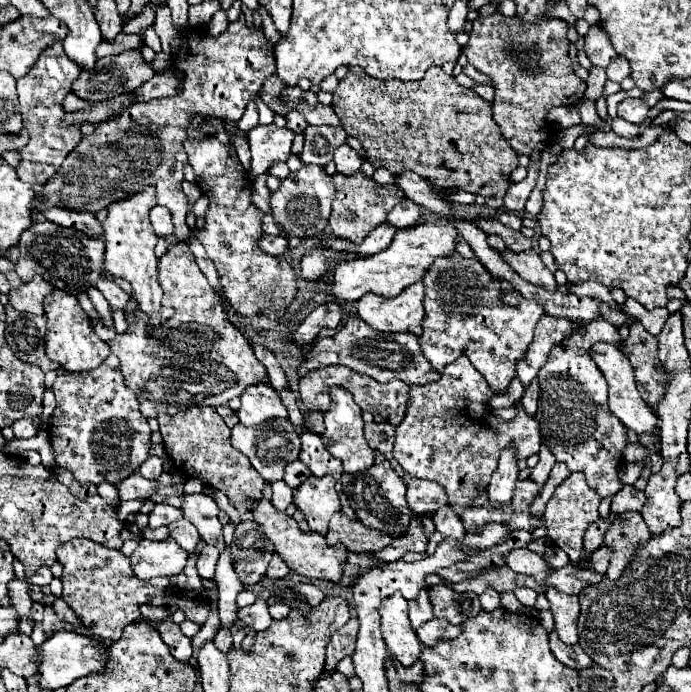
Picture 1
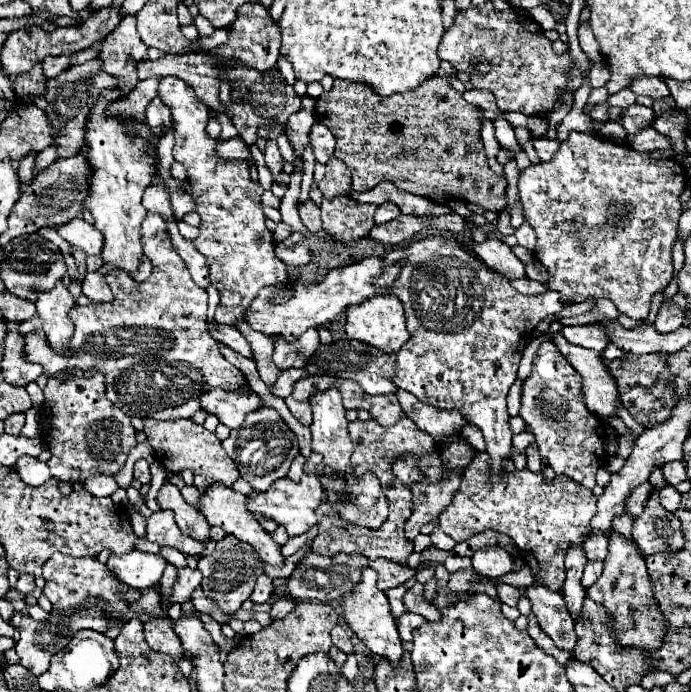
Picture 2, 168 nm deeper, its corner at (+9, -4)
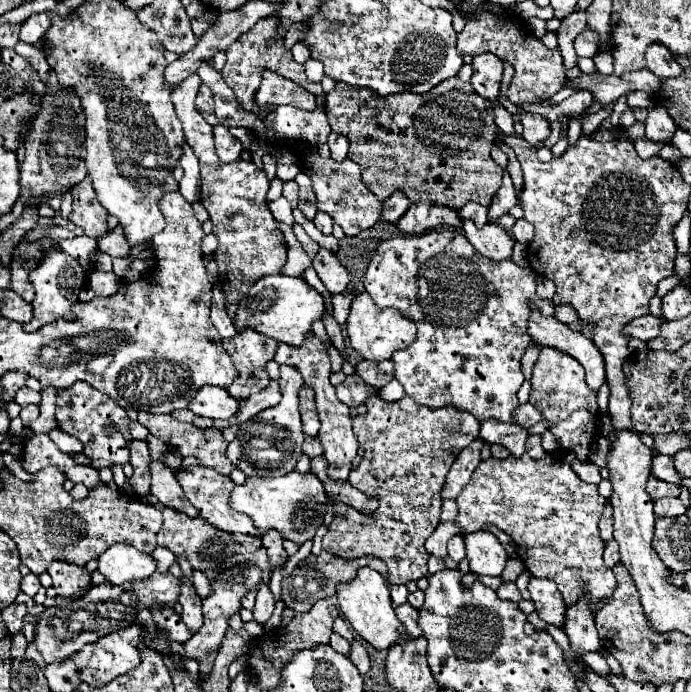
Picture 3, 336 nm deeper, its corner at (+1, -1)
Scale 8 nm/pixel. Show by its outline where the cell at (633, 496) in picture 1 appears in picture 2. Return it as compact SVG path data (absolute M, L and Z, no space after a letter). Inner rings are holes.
M648 481L642 483L642 485L638 485L638 487L632 491L632 495L628 497L628 501L626 501L626 511L638 517L638 515L644 511L646 499L650 497L650 491L652 491L652 489L654 489L654 485L650 485Z

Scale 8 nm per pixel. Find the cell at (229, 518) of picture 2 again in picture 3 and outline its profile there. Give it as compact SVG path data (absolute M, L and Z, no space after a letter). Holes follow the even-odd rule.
M192 466L188 470L178 470L176 472L176 478L182 486L182 490L186 492L186 498L194 504L194 508L200 512L200 516L214 524L216 528L220 530L226 530L226 532L240 532L240 534L246 534L250 538L260 538L258 534L258 528L254 526L254 522L250 520L250 516L246 514L240 514L236 512L232 506L230 506L230 494L234 490L234 482L228 478L228 476L222 476L220 472L216 472L214 468L206 468L206 466Z

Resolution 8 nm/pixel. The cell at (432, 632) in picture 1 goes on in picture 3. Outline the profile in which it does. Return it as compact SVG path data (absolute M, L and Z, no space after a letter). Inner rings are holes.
M408 602L402 604L402 606L398 606L396 608L396 616L406 626L406 632L410 634L410 638L422 636L422 630L418 628L418 610L414 606L410 606Z

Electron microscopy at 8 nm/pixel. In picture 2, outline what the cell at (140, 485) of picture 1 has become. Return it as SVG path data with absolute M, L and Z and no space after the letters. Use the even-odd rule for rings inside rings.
M92 475L90 479L86 479L84 489L96 497L110 497L118 489L118 485L110 475Z

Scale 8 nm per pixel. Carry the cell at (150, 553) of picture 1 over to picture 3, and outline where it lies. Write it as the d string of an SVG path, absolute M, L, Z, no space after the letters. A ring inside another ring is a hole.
M114 544L100 556L98 572L104 574L110 584L136 582L156 572L156 560L150 554L138 552L134 546Z

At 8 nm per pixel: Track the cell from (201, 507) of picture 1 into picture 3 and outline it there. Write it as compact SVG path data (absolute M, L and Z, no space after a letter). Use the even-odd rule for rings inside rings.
M152 462L150 470L152 470L150 494L154 494L164 506L172 506L172 508L176 508L178 512L184 512L190 518L198 518L198 510L186 500L182 486L178 484L174 472L160 462Z

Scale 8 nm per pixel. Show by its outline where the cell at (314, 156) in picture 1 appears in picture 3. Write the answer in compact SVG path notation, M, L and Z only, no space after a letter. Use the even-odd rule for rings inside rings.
M330 134L328 136L328 146L330 146L330 152L332 152L332 158L334 160L344 160L346 154L348 154L348 140L346 136L340 136L340 134Z

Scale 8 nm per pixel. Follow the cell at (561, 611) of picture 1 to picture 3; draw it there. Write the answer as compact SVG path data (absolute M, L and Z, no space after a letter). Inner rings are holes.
M532 578L528 584L530 598L536 604L538 616L552 626L564 628L566 624L566 604L562 594L558 592L556 584L546 578Z

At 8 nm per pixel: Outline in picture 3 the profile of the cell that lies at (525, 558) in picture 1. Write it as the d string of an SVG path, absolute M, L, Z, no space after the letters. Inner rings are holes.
M472 532L464 536L466 556L470 560L470 570L480 576L500 576L508 554L492 532Z

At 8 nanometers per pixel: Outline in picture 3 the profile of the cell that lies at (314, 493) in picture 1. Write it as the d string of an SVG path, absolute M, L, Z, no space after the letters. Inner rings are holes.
M296 470L280 476L280 478L248 478L246 484L236 486L230 498L230 504L248 514L254 520L254 526L260 532L276 528L282 538L296 542L298 546L306 540L312 540L314 532L322 526L324 514L328 510L330 496L324 490L324 484L312 472L300 474Z

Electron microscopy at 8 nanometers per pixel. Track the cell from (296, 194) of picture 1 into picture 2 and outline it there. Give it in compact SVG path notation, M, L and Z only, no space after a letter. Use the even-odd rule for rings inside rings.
M306 201L304 205L300 205L300 219L306 225L306 229L310 233L318 233L322 229L320 225L320 207L314 205L312 201Z

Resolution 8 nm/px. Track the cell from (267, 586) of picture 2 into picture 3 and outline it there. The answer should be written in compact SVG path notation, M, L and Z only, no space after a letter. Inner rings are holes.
M260 582L258 584L258 590L256 590L256 606L254 606L254 620L256 622L266 622L268 618L270 618L270 614L274 612L274 596L272 596L272 592L270 592L270 588L268 588L268 584L264 584L264 582Z

